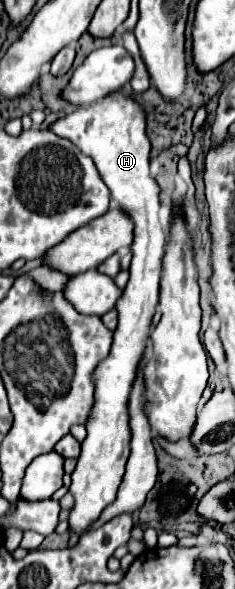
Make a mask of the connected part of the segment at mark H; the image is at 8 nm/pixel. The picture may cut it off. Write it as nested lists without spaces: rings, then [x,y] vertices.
[[[119,88],[107,94],[103,100],[91,106],[81,106],[79,110],[57,120],[51,130],[63,138],[69,138],[97,164],[101,178],[105,180],[111,196],[117,200],[119,208],[131,218],[135,238],[131,244],[131,266],[129,282],[123,288],[121,298],[115,308],[119,312],[119,326],[115,330],[111,354],[99,362],[93,370],[95,400],[87,416],[85,428],[87,438],[83,440],[81,456],[77,458],[77,468],[73,472],[71,494],[75,496],[75,506],[69,514],[69,524],[77,534],[99,518],[103,508],[111,504],[117,496],[117,488],[125,474],[125,462],[129,458],[129,394],[139,370],[139,362],[145,358],[145,350],[151,338],[151,320],[155,316],[155,306],[159,302],[159,280],[163,266],[165,232],[159,222],[159,184],[151,178],[149,170],[149,138],[147,138],[147,114],[143,106],[133,98],[131,92]]]

